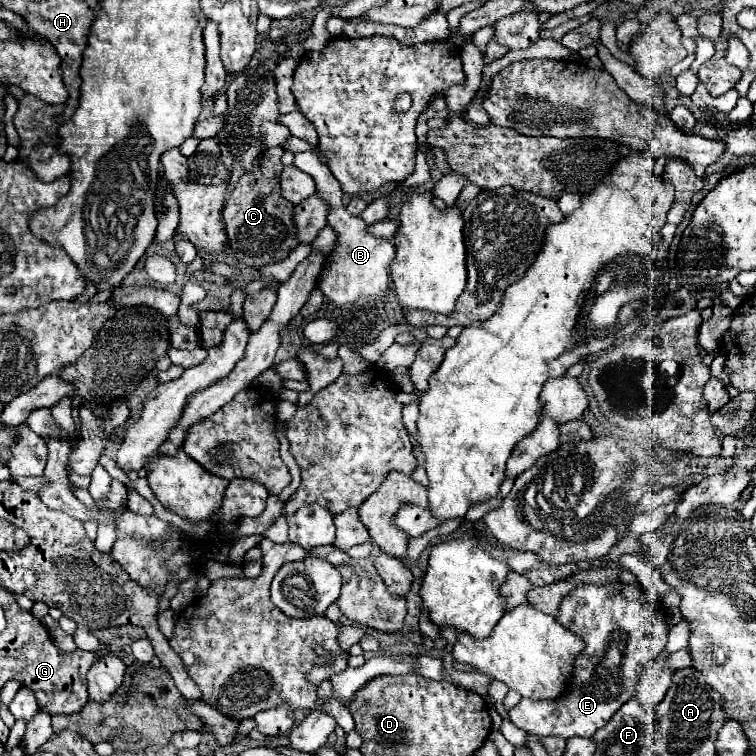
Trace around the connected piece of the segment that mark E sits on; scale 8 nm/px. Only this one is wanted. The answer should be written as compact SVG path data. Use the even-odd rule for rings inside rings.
M580 583L574 587L560 603L560 611L556 615L556 621L570 629L572 633L580 635L586 641L586 649L578 655L574 661L574 675L570 679L568 691L554 701L534 701L534 699L522 699L514 709L508 711L514 725L524 729L526 733L544 737L544 735L556 735L556 737L592 737L600 727L608 723L608 719L636 693L636 681L644 665L658 657L660 651L666 647L668 631L666 631L666 615L664 611L644 593L638 585L628 583Z

